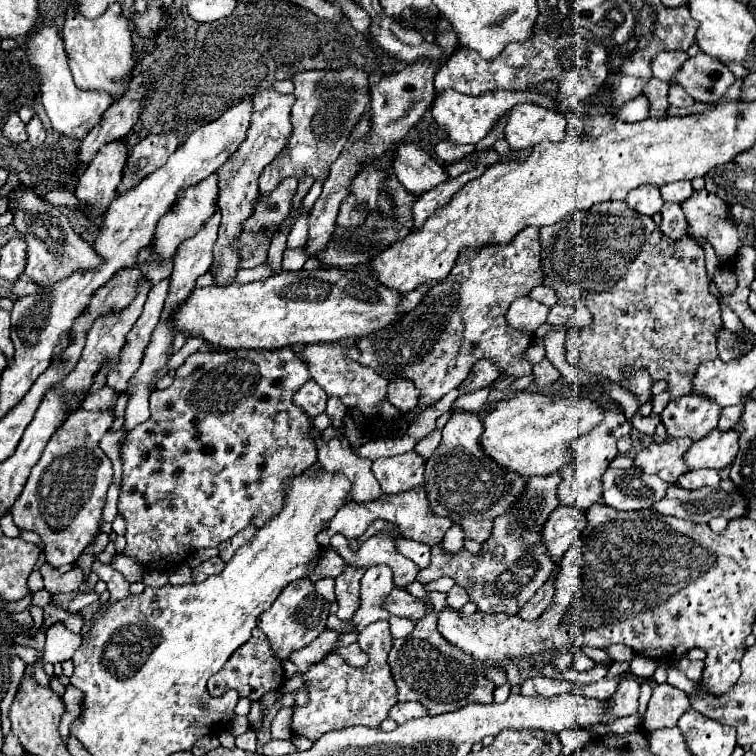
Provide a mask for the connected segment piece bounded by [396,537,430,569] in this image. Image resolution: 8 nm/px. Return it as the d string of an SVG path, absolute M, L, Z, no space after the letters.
M398 537L396 543L398 543L396 549L398 549L404 557L412 559L420 569L422 569L422 567L428 567L428 563L430 563L430 547L428 547L428 545L416 543L416 541L408 541L408 539L404 539L404 537Z

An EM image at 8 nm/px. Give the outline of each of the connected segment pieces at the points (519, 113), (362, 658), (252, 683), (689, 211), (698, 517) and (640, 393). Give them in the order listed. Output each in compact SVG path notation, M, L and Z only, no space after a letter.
M524 103L508 111L508 121L504 125L506 143L510 149L530 149L542 141L564 139L566 117L562 113L548 111L544 107Z
M356 643L350 645L350 647L342 647L336 653L340 653L342 659L346 659L348 665L360 667L360 665L366 665L368 663L368 655L364 655L364 651L360 651L360 647L356 647Z
M256 627L248 643L244 643L244 647L238 647L228 659L228 663L222 667L222 671L218 671L214 677L208 679L208 693L212 697L218 697L224 695L228 689L236 689L240 697L246 697L250 701L260 701L268 691L278 691L282 685L284 685L282 661L272 653L272 647L264 631Z
M694 191L682 203L690 223L690 235L702 245L708 241L720 261L734 259L740 249L740 237L734 221L726 217L726 203L708 191Z
M722 479L716 487L700 487L694 491L672 485L668 489L668 495L660 503L656 503L654 509L662 515L672 515L678 519L690 519L694 523L708 523L712 517L720 517L720 515L724 515L726 519L738 519L738 517L746 515L748 513L748 501L738 491L738 487L732 483L732 479Z
M622 367L620 369L620 375L626 379L620 383L622 389L626 389L628 393L632 393L640 405L652 401L652 377L646 369L632 369L632 367Z

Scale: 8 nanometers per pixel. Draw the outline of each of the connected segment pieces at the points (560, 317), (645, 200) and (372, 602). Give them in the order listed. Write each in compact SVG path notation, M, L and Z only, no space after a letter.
M554 305L552 309L550 309L550 315L548 315L548 325L552 325L552 327L560 327L560 325L564 325L567 321L570 321L570 317L574 315L575 309L571 306Z
M644 185L644 187L638 187L638 189L632 189L626 197L626 203L630 209L642 213L642 215L648 215L652 217L654 213L660 211L660 207L664 205L662 197L660 197L660 191L652 185Z
M372 565L366 569L362 577L362 591L360 591L360 609L352 617L358 631L368 627L378 619L388 619L388 611L382 609L382 601L392 591L392 569L388 565Z

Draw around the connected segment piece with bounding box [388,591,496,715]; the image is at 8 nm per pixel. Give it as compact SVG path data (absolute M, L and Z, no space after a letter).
M435 591L428 593L428 598L433 605L432 613L422 617L408 637L394 639L394 647L388 655L388 663L398 685L398 699L422 703L428 707L430 715L456 711L468 703L492 703L496 685L486 679L484 667L474 657L452 647L436 629L436 617L448 606L446 594Z

